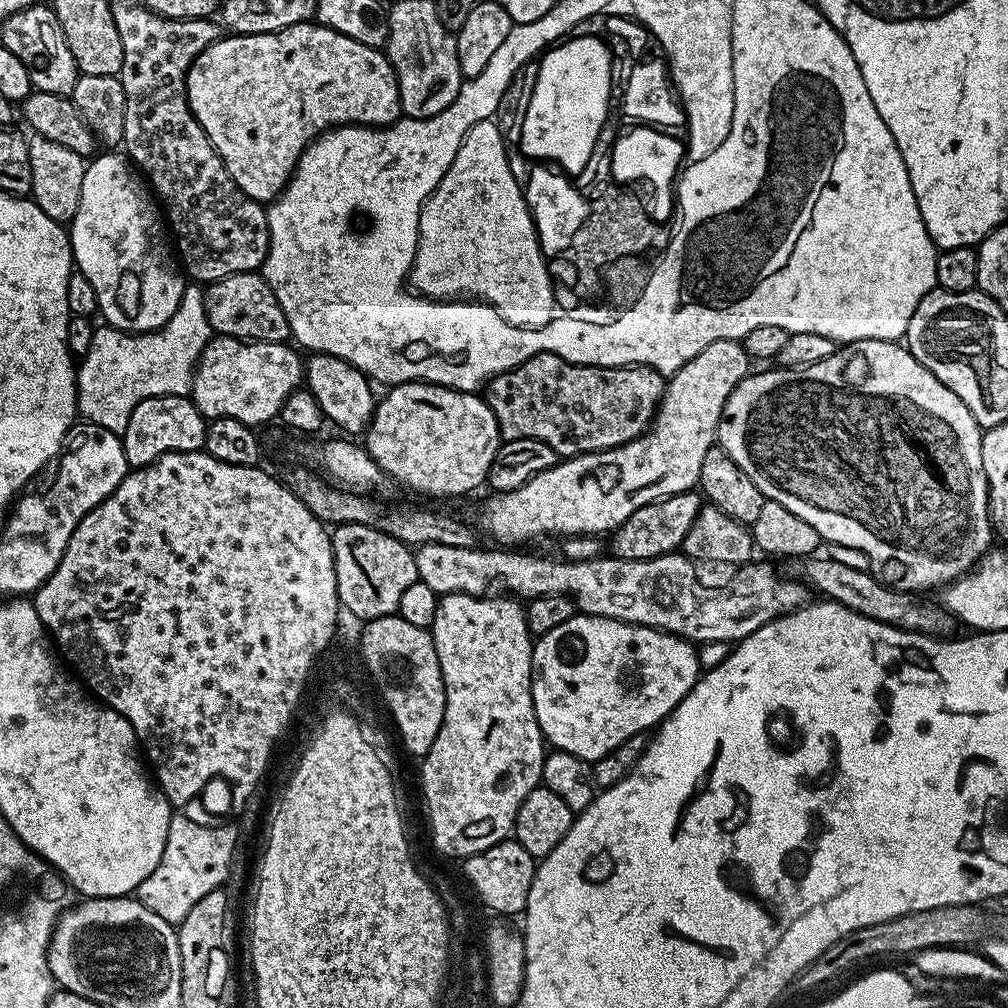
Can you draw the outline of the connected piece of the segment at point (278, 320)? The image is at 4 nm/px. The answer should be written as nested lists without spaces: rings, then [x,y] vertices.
[[[259,271],[239,272],[211,281],[204,293],[204,309],[213,333],[221,336],[262,344],[282,344],[289,339],[286,314],[282,314],[282,306],[278,306],[274,290],[270,290]]]

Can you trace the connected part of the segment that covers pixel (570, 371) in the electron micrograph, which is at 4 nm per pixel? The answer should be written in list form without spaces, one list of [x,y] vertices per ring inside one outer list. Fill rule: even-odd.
[[[543,352],[511,372],[503,372],[487,381],[486,399],[490,410],[494,410],[494,418],[498,418],[501,441],[530,438],[546,442],[557,457],[571,458],[587,452],[605,452],[644,435],[652,427],[665,387],[665,373],[644,364],[634,364],[631,368],[599,368],[593,364],[572,364],[560,356]]]

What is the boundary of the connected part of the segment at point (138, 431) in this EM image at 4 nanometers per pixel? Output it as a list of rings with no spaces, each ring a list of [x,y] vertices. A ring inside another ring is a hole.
[[[155,396],[138,402],[122,433],[126,462],[132,470],[154,463],[167,452],[199,452],[205,438],[205,418],[188,396]]]

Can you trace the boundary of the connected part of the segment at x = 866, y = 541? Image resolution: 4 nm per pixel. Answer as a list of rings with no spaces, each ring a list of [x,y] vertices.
[[[855,340],[854,343],[847,346],[837,347],[836,352],[830,354],[830,358],[826,358],[822,362],[814,362],[805,368],[782,368],[779,366],[769,368],[772,368],[769,372],[753,371],[745,376],[742,382],[738,382],[738,386],[734,386],[730,398],[726,398],[726,406],[722,410],[720,421],[716,427],[716,444],[722,450],[726,450],[726,454],[730,454],[730,458],[734,458],[734,462],[738,462],[738,466],[748,475],[750,482],[754,482],[754,486],[758,486],[758,490],[764,495],[765,500],[778,502],[782,506],[786,506],[786,510],[790,510],[790,514],[798,514],[798,518],[802,518],[802,522],[806,522],[810,526],[814,526],[814,530],[818,530],[821,541],[827,542],[829,545],[841,544],[842,546],[850,546],[854,550],[862,550],[862,554],[866,554],[872,575],[881,580],[887,588],[897,588],[899,592],[920,594],[923,593],[923,588],[943,589],[953,580],[960,579],[965,572],[969,571],[984,557],[985,552],[989,551],[990,545],[993,543],[991,540],[994,540],[994,529],[992,517],[988,514],[988,483],[986,482],[986,470],[982,466],[982,429],[980,423],[976,421],[974,414],[970,414],[970,410],[966,410],[966,402],[962,402],[962,398],[958,398],[958,394],[954,394],[954,390],[950,390],[945,384],[938,382],[938,378],[934,378],[934,374],[930,374],[930,370],[926,370],[922,366],[922,362],[915,360],[903,343],[890,340]]]

